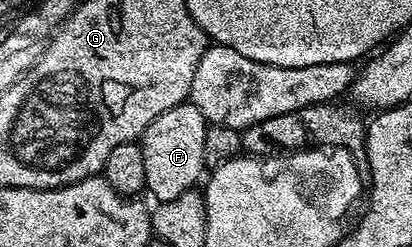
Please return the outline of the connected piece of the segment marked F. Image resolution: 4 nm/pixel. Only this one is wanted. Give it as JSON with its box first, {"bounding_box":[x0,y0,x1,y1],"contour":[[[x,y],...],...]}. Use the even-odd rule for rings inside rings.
{"bounding_box":[139,103,207,202],"contour":[[[190,103],[171,107],[171,111],[163,111],[163,115],[159,115],[159,119],[155,119],[151,127],[147,127],[139,144],[143,151],[145,189],[153,192],[154,202],[179,199],[179,195],[198,184],[197,180],[202,180],[207,169],[203,159],[203,135],[206,128],[205,117],[197,106]]]}

